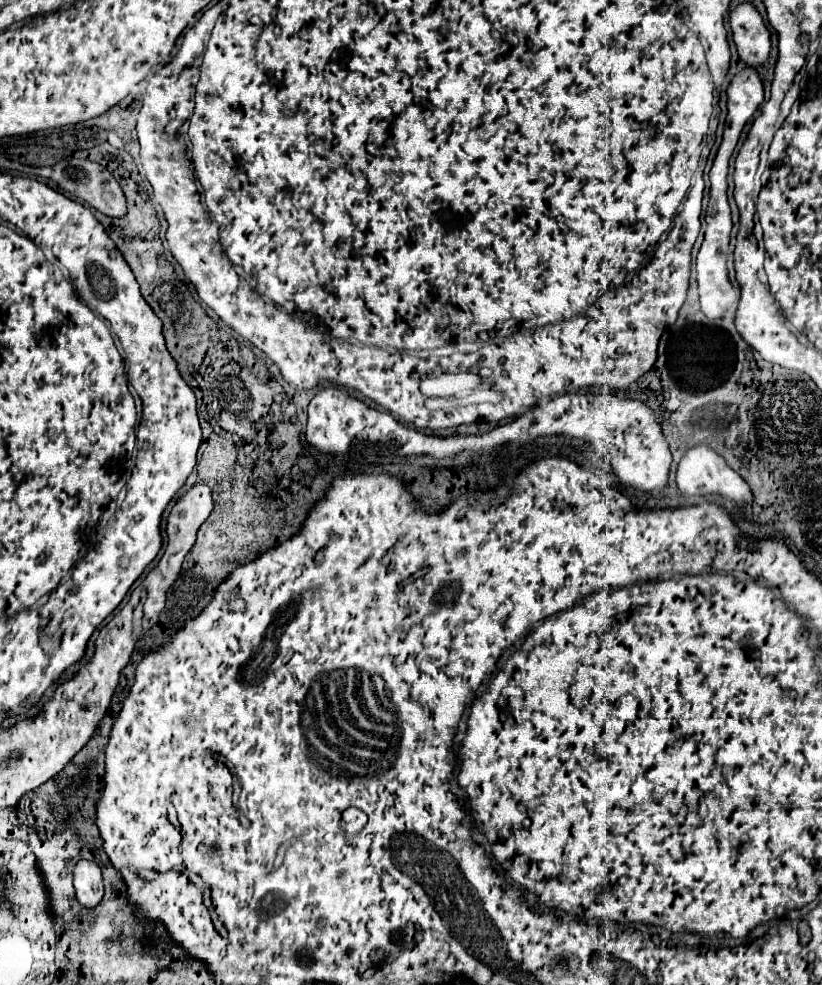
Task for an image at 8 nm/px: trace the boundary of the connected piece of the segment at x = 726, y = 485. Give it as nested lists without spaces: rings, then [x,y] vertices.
[[[694,444],[692,448],[688,448],[684,452],[684,456],[678,462],[678,470],[676,470],[676,484],[684,496],[718,494],[724,498],[732,498],[736,502],[744,502],[744,506],[748,506],[752,502],[752,492],[750,492],[748,484],[740,478],[738,472],[734,472],[726,464],[726,460],[716,450],[712,450],[706,444]]]

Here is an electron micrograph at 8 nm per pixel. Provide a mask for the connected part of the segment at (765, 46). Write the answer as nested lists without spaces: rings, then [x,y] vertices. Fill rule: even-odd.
[[[744,2],[730,12],[728,22],[732,28],[732,38],[738,48],[740,60],[752,68],[766,62],[770,54],[770,32],[760,12],[752,4]]]

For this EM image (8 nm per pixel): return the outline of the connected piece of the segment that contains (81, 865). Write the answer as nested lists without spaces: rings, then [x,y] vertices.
[[[80,860],[74,868],[74,888],[76,888],[76,900],[80,906],[92,910],[102,900],[102,870],[92,860]]]

